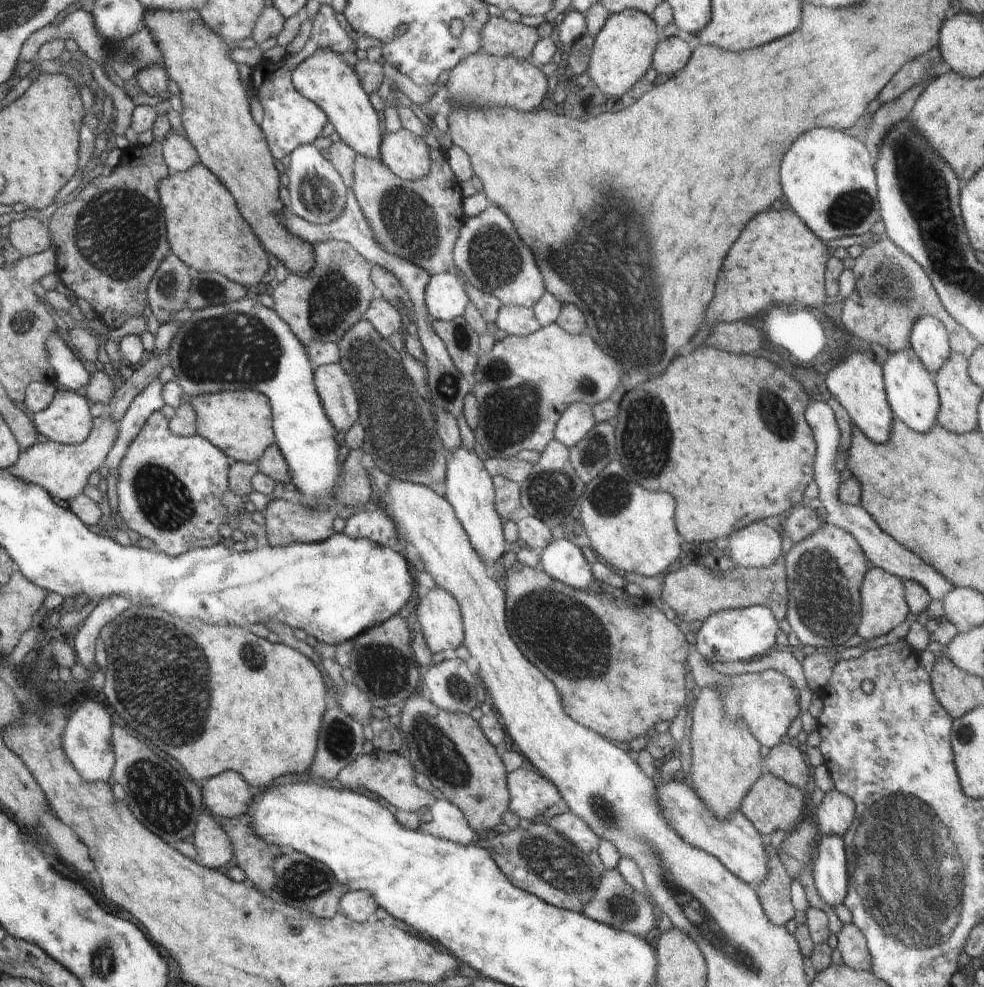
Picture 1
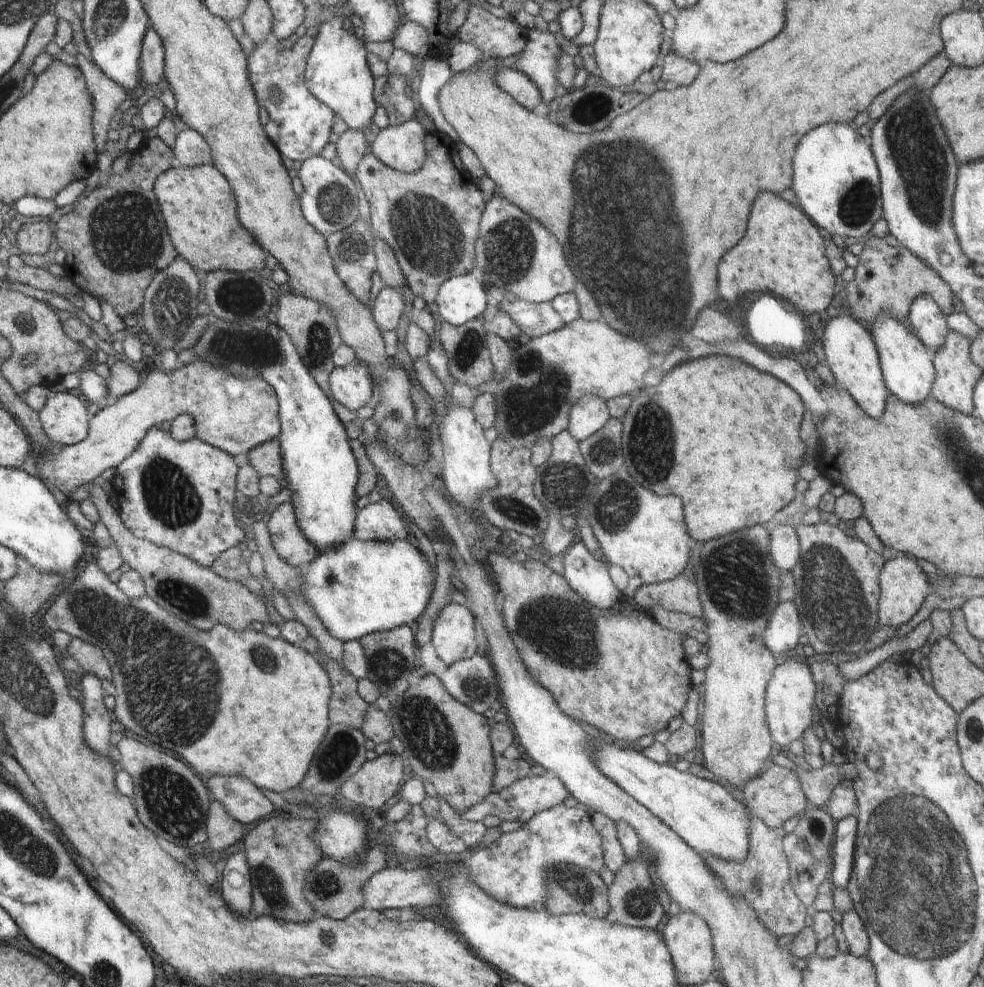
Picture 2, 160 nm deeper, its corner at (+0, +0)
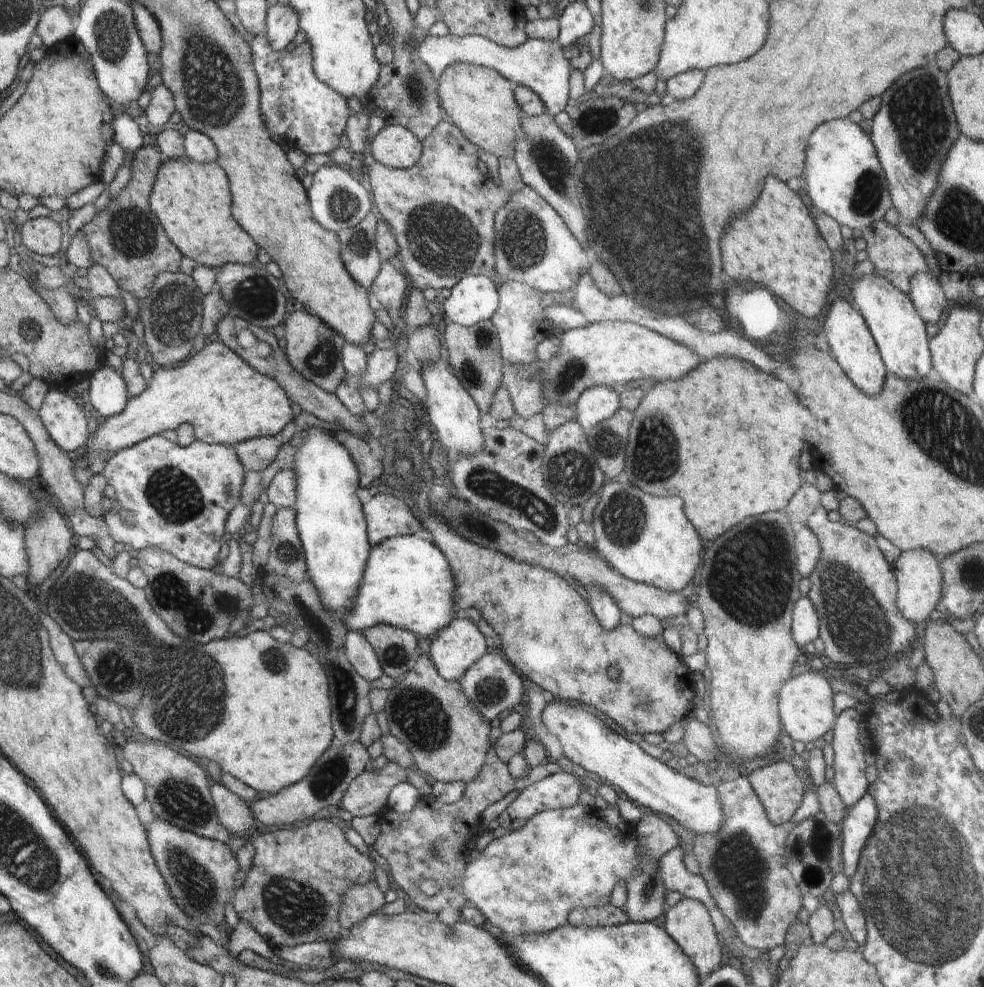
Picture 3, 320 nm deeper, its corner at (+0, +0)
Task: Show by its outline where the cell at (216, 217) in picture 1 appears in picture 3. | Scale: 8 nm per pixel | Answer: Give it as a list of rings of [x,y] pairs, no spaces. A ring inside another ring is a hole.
[[[186,154],[182,158],[164,159],[158,176],[155,178],[150,205],[182,255],[192,258],[204,266],[220,268],[227,263],[250,265],[252,260],[258,256],[258,246],[254,244],[255,239],[248,236],[247,231],[236,222],[234,215],[230,212],[232,198],[230,198],[228,174],[224,174],[223,167],[217,161],[196,162],[187,158]]]

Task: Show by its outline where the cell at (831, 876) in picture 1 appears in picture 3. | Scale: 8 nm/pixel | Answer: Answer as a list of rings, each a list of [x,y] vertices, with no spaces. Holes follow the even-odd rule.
[[[866,793],[855,805],[847,809],[841,822],[843,873],[851,879],[859,868],[864,845],[876,824],[876,801]]]

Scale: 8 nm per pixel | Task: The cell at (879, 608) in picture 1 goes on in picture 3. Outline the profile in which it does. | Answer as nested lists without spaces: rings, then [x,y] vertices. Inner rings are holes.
[[[926,549],[902,551],[892,567],[897,580],[897,608],[904,618],[918,624],[936,616],[943,585],[940,558]]]

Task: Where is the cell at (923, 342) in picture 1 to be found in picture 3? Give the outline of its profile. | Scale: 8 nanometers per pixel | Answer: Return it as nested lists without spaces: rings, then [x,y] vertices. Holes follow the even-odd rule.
[[[916,273],[910,277],[910,294],[918,316],[926,323],[934,324],[949,308],[942,285],[932,273]]]

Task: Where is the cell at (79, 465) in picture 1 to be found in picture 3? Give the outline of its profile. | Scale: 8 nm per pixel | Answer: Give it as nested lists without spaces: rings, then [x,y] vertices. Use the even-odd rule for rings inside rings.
[[[210,342],[178,368],[160,367],[147,382],[143,394],[128,401],[128,410],[110,417],[88,440],[84,453],[90,454],[90,461],[84,459],[84,464],[96,474],[106,466],[100,458],[102,452],[118,453],[184,423],[193,426],[200,442],[236,446],[254,437],[276,437],[294,418],[283,386],[275,378],[256,371],[223,342]]]

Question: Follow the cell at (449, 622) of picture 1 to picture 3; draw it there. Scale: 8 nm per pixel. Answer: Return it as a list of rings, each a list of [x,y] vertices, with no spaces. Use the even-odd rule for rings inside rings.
[[[462,613],[434,636],[429,648],[431,661],[448,681],[459,681],[486,654],[484,636],[470,620],[462,620]]]

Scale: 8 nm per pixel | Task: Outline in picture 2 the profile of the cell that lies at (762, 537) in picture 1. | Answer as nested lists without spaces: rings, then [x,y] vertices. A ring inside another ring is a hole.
[[[790,525],[772,526],[771,557],[782,571],[791,571],[800,558],[800,543],[795,527]]]

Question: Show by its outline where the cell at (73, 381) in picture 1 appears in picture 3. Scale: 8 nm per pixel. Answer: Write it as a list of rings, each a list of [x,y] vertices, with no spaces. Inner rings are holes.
[[[107,366],[90,375],[87,394],[88,405],[92,405],[102,419],[109,419],[124,409],[128,410],[128,401],[133,397],[128,381],[123,378],[123,372]]]

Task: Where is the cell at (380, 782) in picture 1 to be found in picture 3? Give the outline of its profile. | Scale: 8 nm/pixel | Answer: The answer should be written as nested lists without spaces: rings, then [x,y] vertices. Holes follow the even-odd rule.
[[[388,763],[378,774],[374,771],[360,773],[346,790],[341,809],[352,817],[365,817],[384,811],[388,793],[396,784],[409,782],[404,767]]]

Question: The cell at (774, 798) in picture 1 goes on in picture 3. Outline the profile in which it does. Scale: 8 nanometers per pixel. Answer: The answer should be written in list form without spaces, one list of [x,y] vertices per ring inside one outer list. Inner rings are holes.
[[[775,761],[745,773],[773,825],[786,824],[794,816],[806,792],[794,770],[794,761]]]

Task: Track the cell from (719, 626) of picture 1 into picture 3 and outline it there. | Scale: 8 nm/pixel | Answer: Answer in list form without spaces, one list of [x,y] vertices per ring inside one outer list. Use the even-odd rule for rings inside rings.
[[[800,597],[793,608],[792,615],[792,632],[794,635],[794,640],[804,648],[804,645],[808,642],[816,640],[819,636],[819,616],[812,604],[812,601],[808,597]]]

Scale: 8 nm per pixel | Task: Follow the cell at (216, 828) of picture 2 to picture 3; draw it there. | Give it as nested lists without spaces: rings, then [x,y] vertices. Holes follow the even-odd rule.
[[[213,782],[211,791],[219,820],[232,834],[248,830],[254,824],[255,816],[244,799],[222,783]]]

